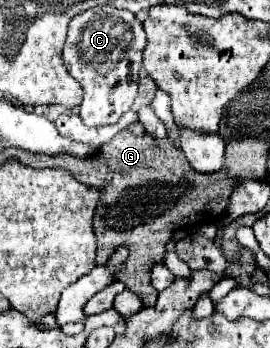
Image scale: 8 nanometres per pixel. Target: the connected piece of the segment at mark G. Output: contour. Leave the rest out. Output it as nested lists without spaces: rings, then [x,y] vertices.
[[[124,129],[108,145],[104,145],[104,149],[86,159],[68,153],[60,153],[60,157],[38,155],[24,149],[18,149],[18,159],[26,165],[64,167],[76,179],[84,179],[86,185],[106,189],[106,195],[100,199],[100,209],[94,217],[98,237],[96,265],[106,265],[110,253],[114,253],[120,245],[128,245],[130,257],[124,265],[124,273],[120,273],[118,279],[128,283],[128,289],[136,291],[146,307],[156,305],[158,291],[152,285],[152,267],[156,263],[164,265],[166,245],[176,227],[196,223],[196,169],[190,167],[188,159],[182,155],[182,149],[178,149],[168,135],[134,135]]]

